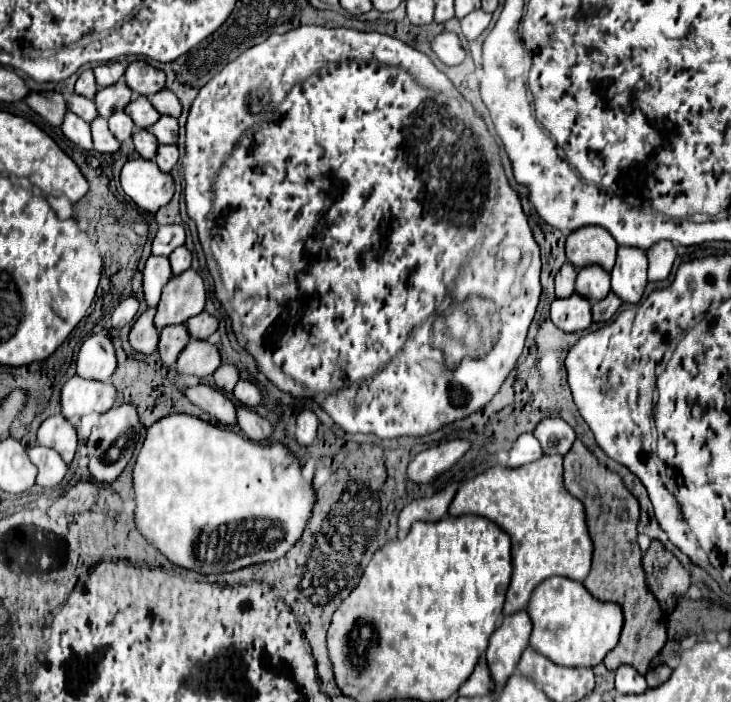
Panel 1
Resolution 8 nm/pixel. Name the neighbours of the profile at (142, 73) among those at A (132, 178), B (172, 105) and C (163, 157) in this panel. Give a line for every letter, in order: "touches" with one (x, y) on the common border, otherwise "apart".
A: apart
B: touches (157, 92)
C: apart

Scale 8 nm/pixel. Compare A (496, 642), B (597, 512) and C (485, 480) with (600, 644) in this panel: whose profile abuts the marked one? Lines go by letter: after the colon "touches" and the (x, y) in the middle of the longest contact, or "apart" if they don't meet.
A: touches (531, 625)
B: touches (612, 602)
C: touches (548, 578)

